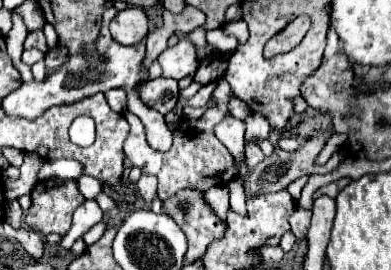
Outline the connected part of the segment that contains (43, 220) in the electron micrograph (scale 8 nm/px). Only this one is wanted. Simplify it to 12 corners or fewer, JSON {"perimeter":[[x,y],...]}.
{"perimeter":[[45,179],[31,193],[25,223],[65,235],[85,201],[77,181]]}

